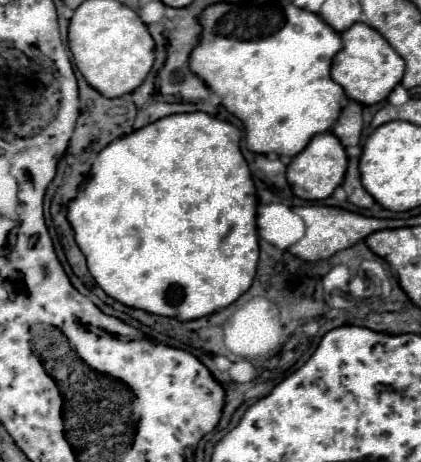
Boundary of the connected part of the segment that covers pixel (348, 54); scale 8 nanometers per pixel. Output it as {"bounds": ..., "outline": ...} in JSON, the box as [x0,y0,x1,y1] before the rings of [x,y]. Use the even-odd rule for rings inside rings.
{"bounds":[332,24,404,104],"outline":[[[354,24],[342,36],[342,50],[332,60],[332,80],[340,84],[348,98],[360,104],[378,104],[388,98],[396,84],[400,84],[404,74],[404,60],[394,52],[394,48],[382,38],[380,32],[368,24]]]}

